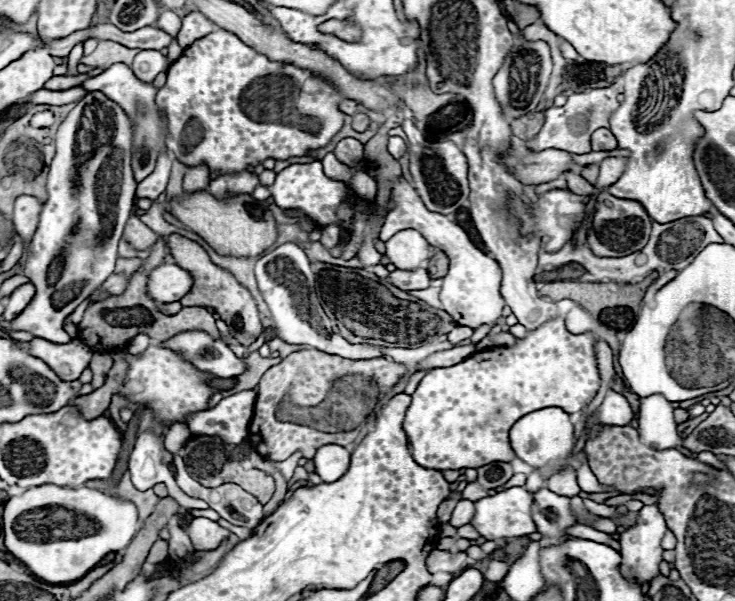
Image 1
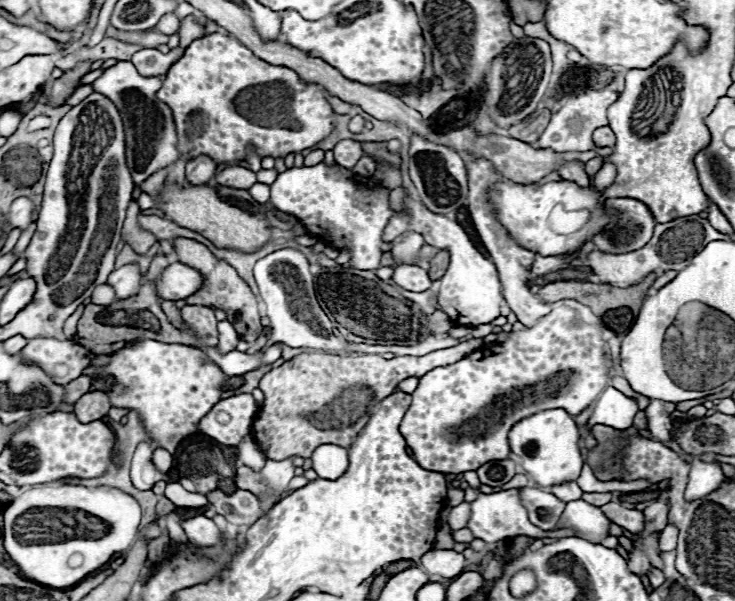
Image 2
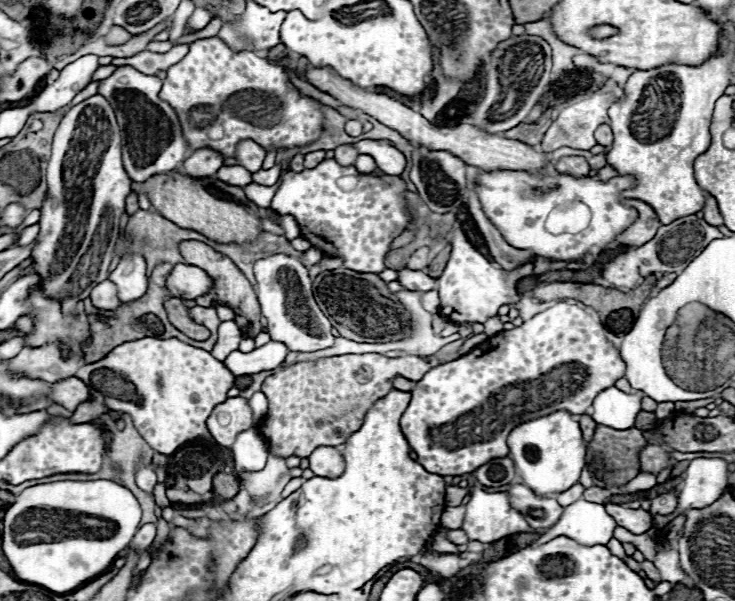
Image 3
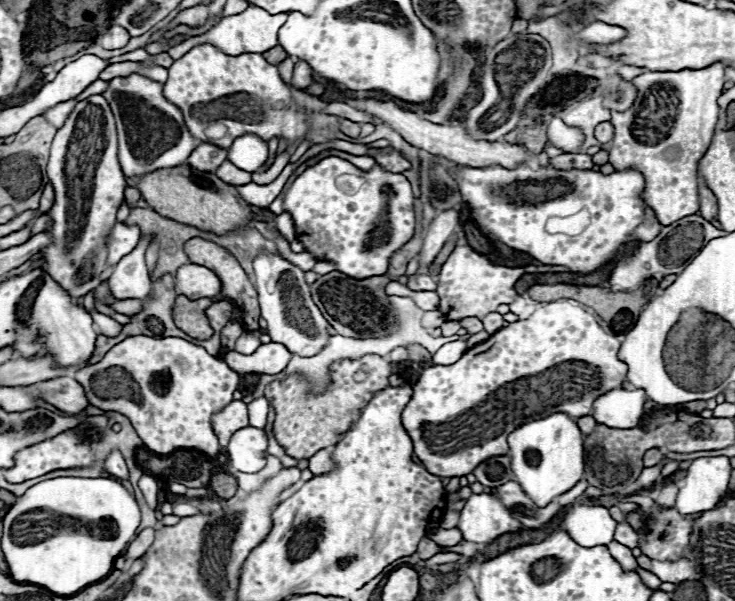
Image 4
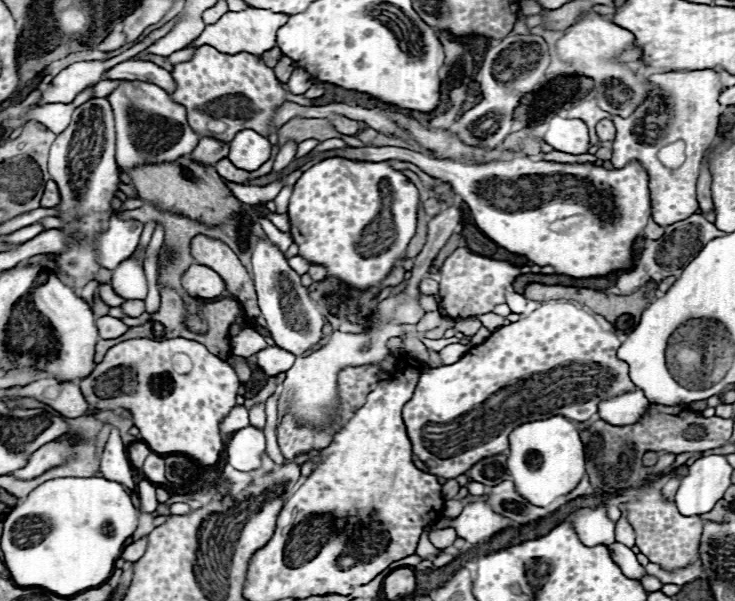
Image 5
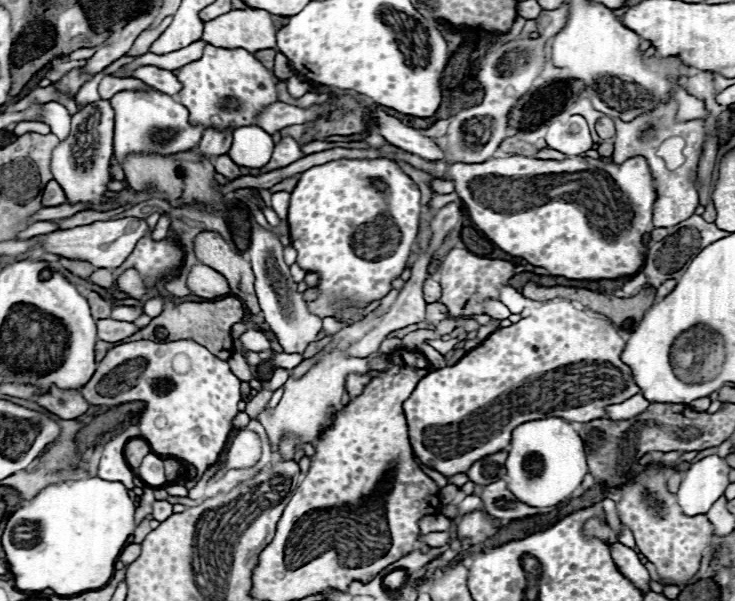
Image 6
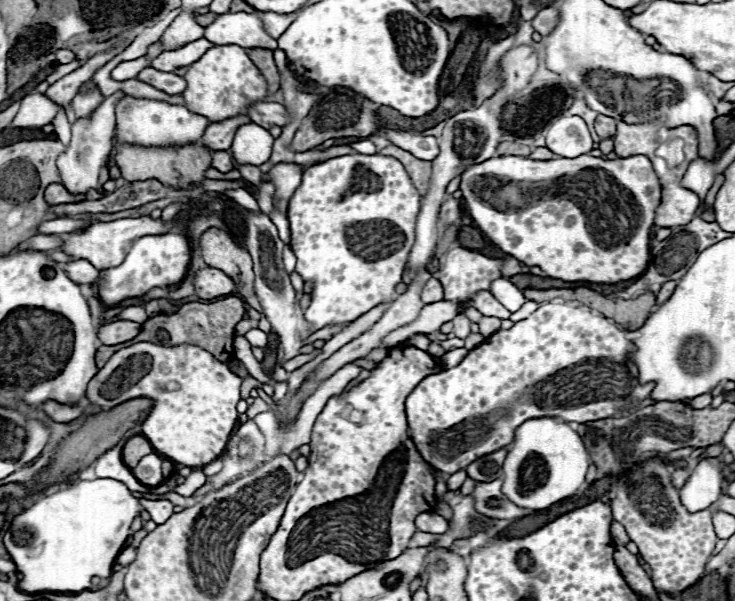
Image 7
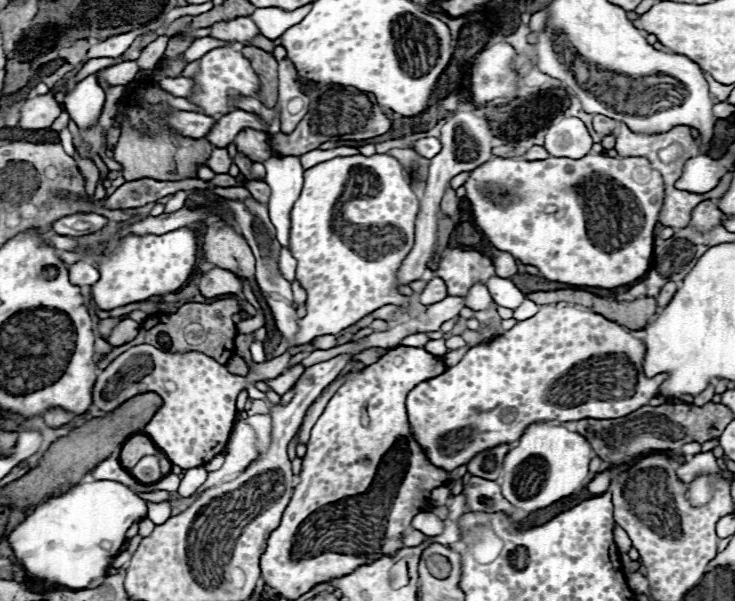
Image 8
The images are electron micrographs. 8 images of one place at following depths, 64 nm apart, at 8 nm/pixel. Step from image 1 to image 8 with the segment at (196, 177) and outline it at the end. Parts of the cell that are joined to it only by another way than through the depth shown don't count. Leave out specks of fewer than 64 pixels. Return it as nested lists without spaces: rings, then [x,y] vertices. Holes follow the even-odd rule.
[[[234,110],[226,116],[222,116],[220,120],[216,120],[216,124],[210,128],[210,132],[206,134],[206,140],[214,146],[214,148],[226,148],[234,136],[244,130],[244,128],[256,128],[256,130],[268,130],[268,126],[256,118],[250,112],[244,110]]]

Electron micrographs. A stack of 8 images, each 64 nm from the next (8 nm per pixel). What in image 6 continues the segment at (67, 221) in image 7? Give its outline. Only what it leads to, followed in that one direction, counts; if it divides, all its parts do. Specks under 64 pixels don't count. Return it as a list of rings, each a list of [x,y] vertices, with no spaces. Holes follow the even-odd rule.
[[[34,222],[34,224],[30,224],[26,230],[22,230],[22,232],[18,234],[18,238],[20,238],[20,240],[30,240],[30,238],[34,238],[34,236],[48,234],[48,232],[54,232],[54,230],[58,230],[58,226],[56,226],[54,222]]]

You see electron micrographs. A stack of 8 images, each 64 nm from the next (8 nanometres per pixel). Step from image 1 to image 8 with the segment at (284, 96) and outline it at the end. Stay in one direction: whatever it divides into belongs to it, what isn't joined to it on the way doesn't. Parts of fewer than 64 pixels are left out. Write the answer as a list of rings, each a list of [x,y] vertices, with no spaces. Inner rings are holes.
[[[224,46],[224,48],[210,50],[200,58],[200,70],[190,78],[194,80],[194,88],[188,100],[196,104],[206,116],[212,116],[212,118],[220,118],[224,116],[224,112],[236,110],[234,102],[240,96],[256,96],[260,90],[260,80],[252,70],[250,60],[242,56],[238,46]]]

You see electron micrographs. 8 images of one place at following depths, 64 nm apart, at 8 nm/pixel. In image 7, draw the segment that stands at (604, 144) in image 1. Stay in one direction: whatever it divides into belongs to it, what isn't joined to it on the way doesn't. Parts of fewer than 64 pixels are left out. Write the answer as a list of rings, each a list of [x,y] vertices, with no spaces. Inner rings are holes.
[[[598,116],[594,128],[600,138],[612,138],[616,132],[616,120],[612,120],[610,116]]]

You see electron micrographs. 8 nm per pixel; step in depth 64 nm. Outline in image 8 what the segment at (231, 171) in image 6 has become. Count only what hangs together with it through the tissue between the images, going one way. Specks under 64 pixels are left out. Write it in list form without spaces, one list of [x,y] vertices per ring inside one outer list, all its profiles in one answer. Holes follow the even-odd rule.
[[[214,148],[212,150],[212,156],[206,162],[206,166],[212,168],[216,174],[226,174],[228,168],[232,166],[232,160],[230,160],[226,148]]]

